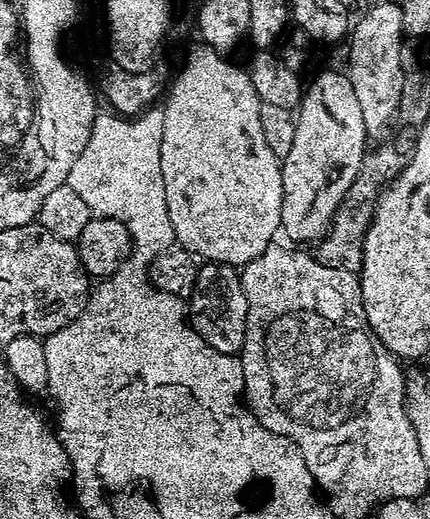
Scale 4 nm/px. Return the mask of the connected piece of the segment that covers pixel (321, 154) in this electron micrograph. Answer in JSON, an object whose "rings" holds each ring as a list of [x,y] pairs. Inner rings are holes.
{"rings":[[[324,70],[312,83],[303,87],[303,97],[300,100],[296,114],[296,131],[294,144],[290,152],[282,159],[282,220],[283,233],[288,233],[296,244],[312,242],[324,237],[332,224],[332,217],[343,204],[347,189],[358,176],[359,166],[366,153],[364,142],[369,141],[366,124],[362,124],[362,107],[354,96],[354,88],[350,84],[347,73],[335,74],[332,70]]]}

